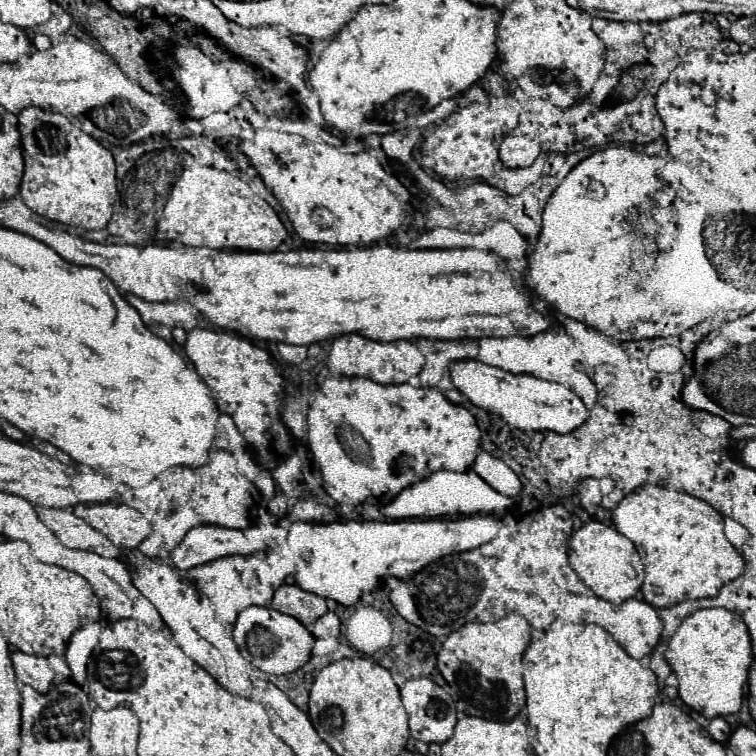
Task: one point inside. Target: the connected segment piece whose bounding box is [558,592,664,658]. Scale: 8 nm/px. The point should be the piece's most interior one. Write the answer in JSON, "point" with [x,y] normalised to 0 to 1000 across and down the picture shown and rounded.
{"point":[840,825]}

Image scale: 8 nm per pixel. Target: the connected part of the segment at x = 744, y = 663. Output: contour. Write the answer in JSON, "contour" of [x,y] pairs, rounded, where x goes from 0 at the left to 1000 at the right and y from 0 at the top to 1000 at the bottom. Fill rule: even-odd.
{"contour":[[[929,804],[913,812],[889,841],[881,870],[897,897],[899,923],[931,947],[971,944],[981,934],[984,905],[995,881],[995,844],[976,810]]]}

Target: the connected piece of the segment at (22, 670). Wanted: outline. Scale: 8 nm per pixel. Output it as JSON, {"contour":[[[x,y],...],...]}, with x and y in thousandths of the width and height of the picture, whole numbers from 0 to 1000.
{"contour":[[[19,862],[16,868],[19,876],[19,886],[21,886],[21,897],[34,905],[42,907],[50,915],[63,915],[71,907],[71,886],[63,878],[61,870],[56,868],[40,868],[32,862]]]}

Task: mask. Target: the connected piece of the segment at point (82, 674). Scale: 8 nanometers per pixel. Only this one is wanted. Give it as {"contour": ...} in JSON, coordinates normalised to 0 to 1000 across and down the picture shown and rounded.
{"contour":[[[122,823],[122,825],[101,833],[95,839],[95,844],[90,847],[85,870],[87,870],[87,878],[93,884],[95,902],[101,902],[106,907],[114,899],[114,876],[116,876],[119,862],[127,857],[127,849],[132,847],[132,836],[135,836],[135,828]]]}

